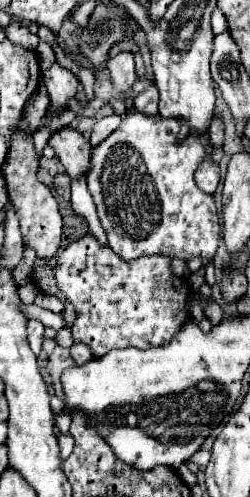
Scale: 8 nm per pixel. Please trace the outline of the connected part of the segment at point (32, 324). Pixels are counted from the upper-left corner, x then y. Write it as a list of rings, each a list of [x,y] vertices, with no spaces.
[[[29,319],[27,322],[27,340],[33,354],[39,356],[41,352],[41,342],[44,340],[44,325],[36,319]]]

